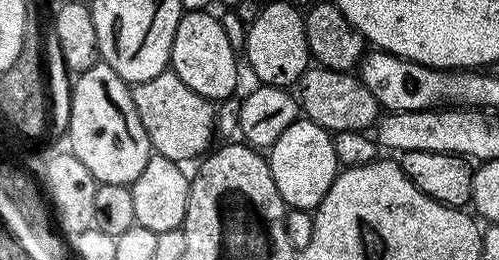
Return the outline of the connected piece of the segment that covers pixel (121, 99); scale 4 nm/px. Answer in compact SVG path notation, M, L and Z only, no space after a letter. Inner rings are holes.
M104 62L92 64L86 72L80 73L73 84L73 93L69 96L69 144L68 151L75 158L79 158L81 165L93 175L98 185L119 184L129 186L139 177L146 162L148 162L151 149L149 139L135 114L130 85L125 83L111 66Z

